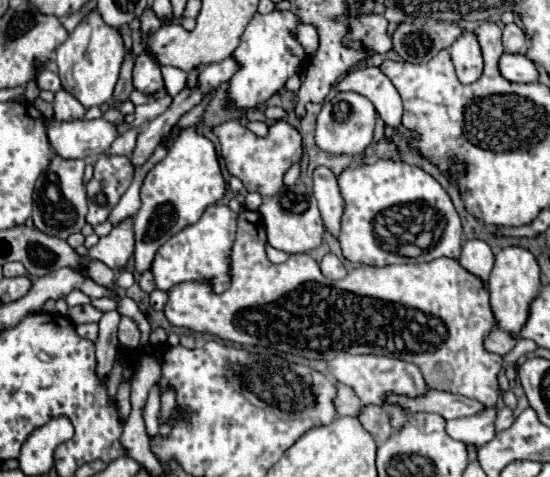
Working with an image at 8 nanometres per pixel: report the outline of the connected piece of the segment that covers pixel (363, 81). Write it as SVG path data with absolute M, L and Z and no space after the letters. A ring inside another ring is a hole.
M365 66L357 68L345 74L335 84L337 92L357 92L365 98L369 98L383 118L383 122L391 128L399 128L401 124L401 114L403 114L403 104L401 96L391 84L391 80L375 66Z

